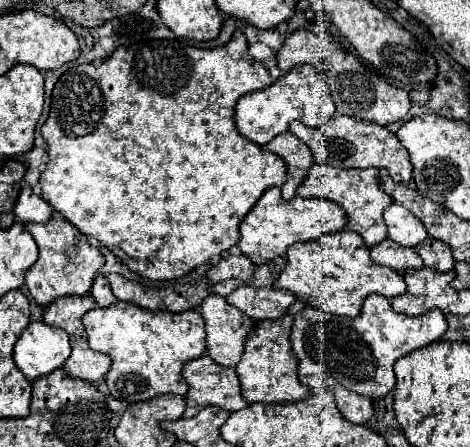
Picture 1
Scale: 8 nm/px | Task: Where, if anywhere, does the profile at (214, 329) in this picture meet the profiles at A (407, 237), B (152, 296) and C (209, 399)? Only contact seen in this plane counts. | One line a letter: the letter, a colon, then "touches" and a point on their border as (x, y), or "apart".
A: apart
B: touches (209, 295)
C: touches (218, 363)

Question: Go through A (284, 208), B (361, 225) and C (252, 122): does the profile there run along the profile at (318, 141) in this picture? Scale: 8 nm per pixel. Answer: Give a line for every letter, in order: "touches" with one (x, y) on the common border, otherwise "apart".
A: apart
B: touches (345, 167)
C: touches (310, 125)

